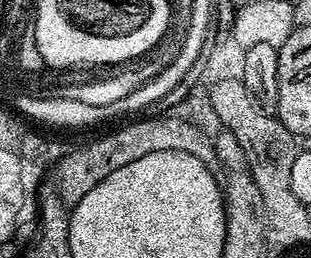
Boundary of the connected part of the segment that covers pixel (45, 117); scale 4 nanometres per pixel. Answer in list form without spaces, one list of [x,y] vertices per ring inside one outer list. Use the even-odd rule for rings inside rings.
[[[190,21],[188,23],[189,31],[187,32],[187,40],[183,44],[183,52],[173,54],[171,60],[173,63],[170,66],[165,66],[150,82],[146,82],[143,89],[131,96],[127,96],[124,101],[116,101],[115,104],[105,105],[103,108],[96,107],[93,104],[80,103],[79,100],[67,100],[66,97],[60,94],[54,96],[45,96],[36,94],[32,100],[25,104],[27,112],[30,112],[34,118],[49,126],[67,126],[75,128],[77,126],[91,126],[97,122],[115,117],[117,114],[124,112],[125,108],[129,110],[137,110],[140,106],[149,106],[156,98],[161,98],[164,94],[169,94],[181,82],[181,77],[188,72],[193,66],[193,61],[202,57],[203,51],[206,49],[207,41],[205,37],[209,34],[209,26],[205,22],[197,23]]]

